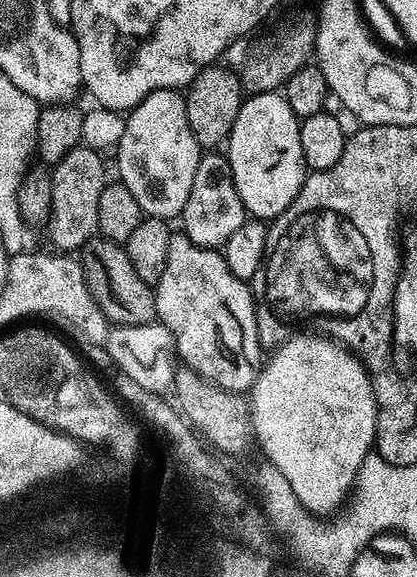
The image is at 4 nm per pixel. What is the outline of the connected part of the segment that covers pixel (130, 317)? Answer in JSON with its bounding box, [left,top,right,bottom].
[83,240,157,326]

